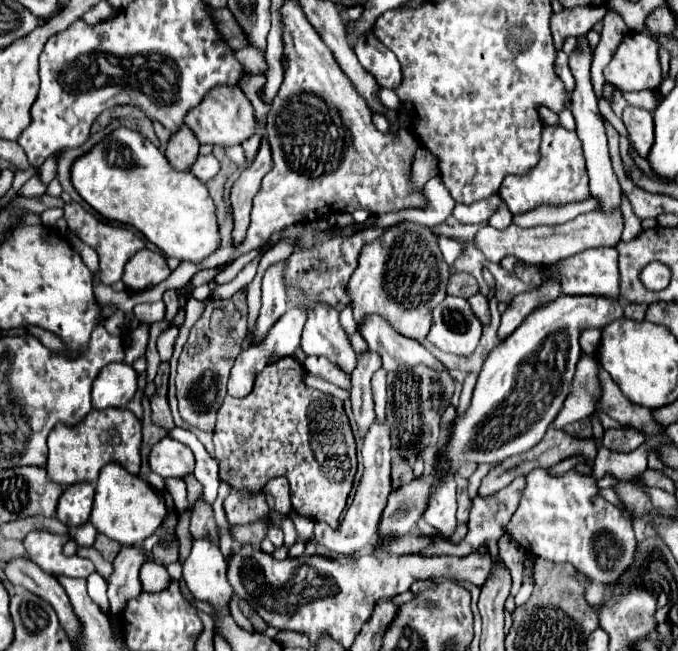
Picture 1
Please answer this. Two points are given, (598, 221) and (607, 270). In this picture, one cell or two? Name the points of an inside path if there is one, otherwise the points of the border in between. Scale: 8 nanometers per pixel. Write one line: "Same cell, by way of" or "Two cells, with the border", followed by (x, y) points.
Two cells, with the border (554, 267), (556, 263), (571, 256), (576, 256), (579, 252), (593, 248), (615, 246)

